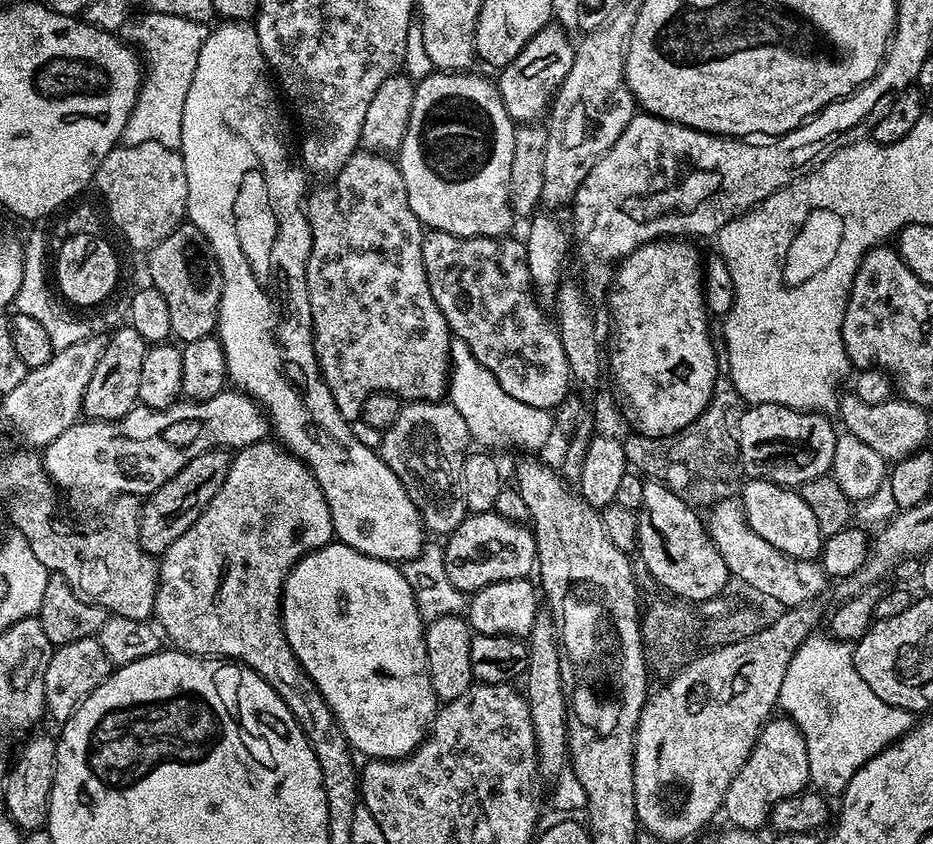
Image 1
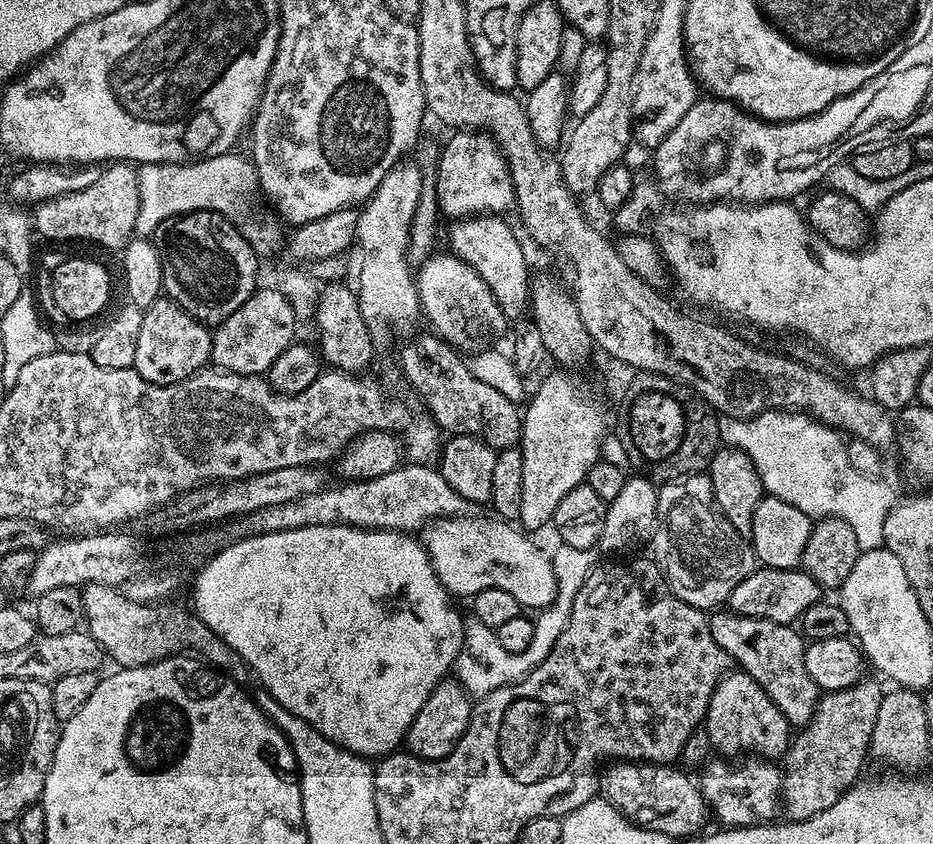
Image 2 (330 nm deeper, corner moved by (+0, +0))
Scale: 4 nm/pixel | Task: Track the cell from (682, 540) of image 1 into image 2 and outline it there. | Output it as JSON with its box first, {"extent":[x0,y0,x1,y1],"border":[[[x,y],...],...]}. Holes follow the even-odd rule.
{"extent":[708,610,822,726],"border":[[[731,610],[713,611],[708,625],[710,634],[714,634],[714,642],[718,642],[718,646],[726,650],[726,654],[744,673],[762,686],[762,690],[766,690],[774,706],[778,706],[778,710],[788,719],[789,725],[805,726],[811,722],[822,692],[814,678],[806,674],[806,641],[793,625],[740,616]]]}

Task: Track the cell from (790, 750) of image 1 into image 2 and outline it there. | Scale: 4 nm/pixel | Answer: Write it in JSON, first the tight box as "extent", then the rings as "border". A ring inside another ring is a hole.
{"extent":[706,670,790,758],"border":[[[743,670],[729,671],[728,675],[718,682],[718,686],[710,698],[706,727],[713,749],[724,758],[739,757],[743,753],[740,752],[743,748],[749,748],[752,751],[749,753],[755,754],[760,758],[776,758],[772,756],[779,756],[780,758],[787,753],[790,745],[788,719],[778,710],[778,706],[774,706],[774,702],[766,694],[766,690],[762,690],[762,686],[758,686],[758,682],[754,682],[754,678],[750,678]]]}

